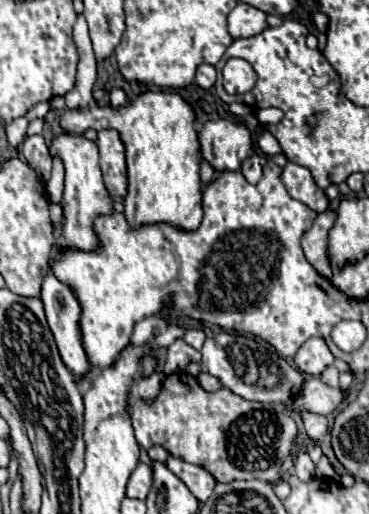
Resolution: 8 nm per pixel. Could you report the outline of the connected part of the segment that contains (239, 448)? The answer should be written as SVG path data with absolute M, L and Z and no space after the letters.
M187 372L169 374L151 404L143 402L143 398L133 398L131 420L135 438L145 450L155 444L163 446L167 454L203 466L217 482L253 478L279 482L283 476L281 464L297 440L297 424L289 410L245 400L227 388L207 392Z

